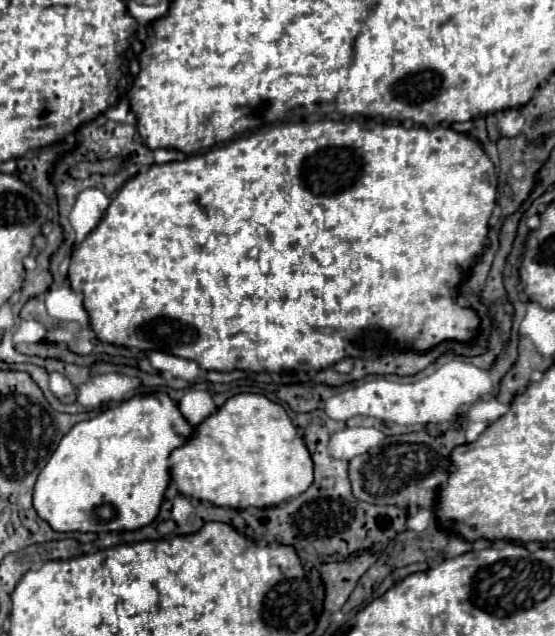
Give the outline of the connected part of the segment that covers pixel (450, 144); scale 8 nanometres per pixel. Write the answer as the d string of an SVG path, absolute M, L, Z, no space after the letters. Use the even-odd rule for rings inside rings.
M322 119L313 123L305 120L293 123L278 123L271 125L266 129L259 130L248 137L239 137L228 143L220 144L200 153L200 155L190 155L184 161L172 161L172 163L154 163L148 169L140 171L136 177L132 177L128 183L122 185L118 195L112 199L110 207L106 209L104 219L92 231L80 245L76 253L72 253L70 269L68 269L68 281L72 289L84 293L84 305L92 321L92 329L100 341L114 343L114 345L124 345L124 347L136 347L142 351L168 351L172 355L196 361L202 369L214 369L214 371L234 371L234 369L244 369L244 371L268 371L268 373L288 373L288 371L322 371L334 363L338 363L344 357L352 359L374 359L382 355L396 355L402 351L414 351L414 353L428 353L436 345L444 341L458 341L458 343L470 343L480 335L480 317L476 309L462 307L456 301L456 289L466 277L466 271L472 269L474 259L478 253L484 251L484 243L488 237L488 221L490 215L496 207L496 189L498 189L498 179L494 173L494 163L490 157L484 153L480 143L464 133L456 133L450 127L440 127L436 125L434 129L426 127L416 127L416 129L406 129L402 125L372 125L370 121L330 121Z

